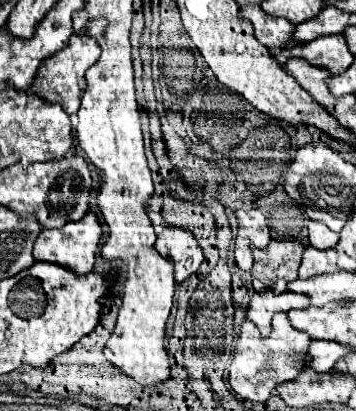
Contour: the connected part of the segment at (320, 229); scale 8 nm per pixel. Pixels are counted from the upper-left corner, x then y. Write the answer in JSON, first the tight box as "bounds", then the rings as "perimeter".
{"bounds":[308,220,338,250],"perimeter":[[[310,220],[308,222],[308,240],[310,240],[310,246],[314,246],[318,250],[326,250],[326,248],[332,248],[334,244],[338,244],[338,234],[332,232],[324,222]]]}

